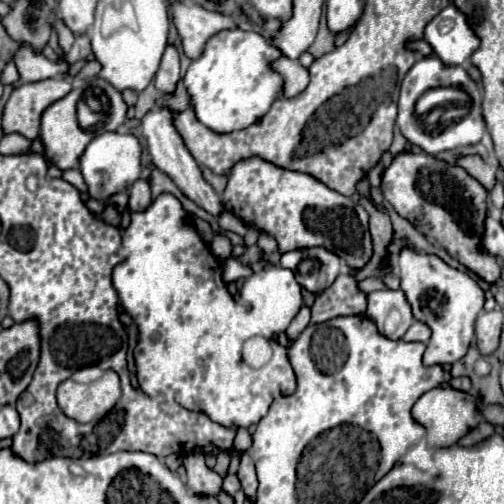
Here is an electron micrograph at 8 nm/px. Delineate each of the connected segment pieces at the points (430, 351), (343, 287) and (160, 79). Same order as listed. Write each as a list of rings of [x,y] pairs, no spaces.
[[[402,248],[400,256],[398,256],[398,262],[400,262],[400,272],[402,272],[402,290],[404,290],[404,296],[406,296],[408,304],[412,306],[412,314],[414,314],[416,320],[424,322],[432,330],[432,336],[426,342],[426,352],[424,352],[424,360],[422,360],[424,366],[434,366],[434,364],[442,366],[442,364],[458,362],[460,358],[466,356],[466,352],[470,348],[470,342],[474,338],[476,318],[484,310],[482,288],[466,272],[450,268],[448,264],[444,264],[434,254],[424,254],[424,252],[418,252],[414,248]]]
[[[342,272],[336,282],[318,294],[316,302],[312,304],[312,324],[326,322],[338,316],[358,316],[366,312],[366,296],[358,290],[356,280]]]
[[[168,44],[162,56],[162,64],[156,72],[154,84],[160,92],[174,92],[176,84],[180,80],[180,56],[174,44]]]

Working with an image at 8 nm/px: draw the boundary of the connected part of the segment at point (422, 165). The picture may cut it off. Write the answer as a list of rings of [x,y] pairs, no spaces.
[[[400,152],[384,170],[380,190],[400,216],[408,218],[412,212],[420,210],[428,236],[436,238],[436,242],[440,242],[468,270],[472,270],[482,280],[500,282],[502,266],[496,258],[480,250],[482,222],[486,218],[486,190],[466,170],[454,162],[444,162],[424,152]]]

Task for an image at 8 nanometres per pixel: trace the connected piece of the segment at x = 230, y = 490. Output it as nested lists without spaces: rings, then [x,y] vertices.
[[[228,474],[226,478],[224,478],[224,484],[222,484],[222,490],[226,492],[226,494],[230,494],[230,496],[234,496],[238,490],[242,488],[242,484],[240,484],[240,480],[238,480],[238,476],[236,474]]]

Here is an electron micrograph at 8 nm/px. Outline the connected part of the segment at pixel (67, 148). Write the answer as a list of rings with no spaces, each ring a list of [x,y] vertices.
[[[74,86],[64,98],[52,102],[52,106],[48,106],[42,114],[42,122],[40,122],[40,142],[44,146],[44,154],[48,158],[50,164],[58,166],[60,170],[70,170],[70,168],[78,168],[80,166],[80,154],[84,154],[88,142],[92,142],[94,132],[88,132],[84,128],[80,128],[78,118],[76,118],[76,102],[82,96],[82,88]]]

